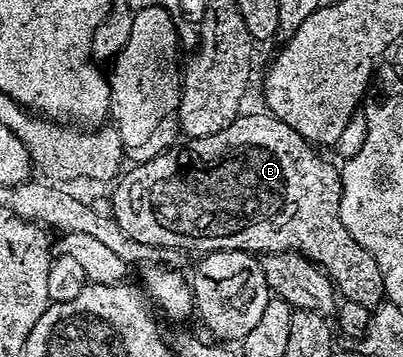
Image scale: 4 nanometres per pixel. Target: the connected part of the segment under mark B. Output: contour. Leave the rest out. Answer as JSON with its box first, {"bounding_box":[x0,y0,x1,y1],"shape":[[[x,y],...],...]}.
{"bounding_box":[110,111,385,311],"shape":[[[267,111],[247,113],[236,117],[222,131],[191,138],[184,150],[171,147],[148,162],[133,164],[132,170],[115,182],[116,190],[110,193],[112,217],[118,227],[143,245],[181,251],[197,249],[200,255],[218,249],[240,249],[253,255],[298,252],[327,273],[343,300],[362,303],[370,311],[375,309],[385,300],[382,271],[378,271],[374,255],[342,223],[340,169],[319,157],[310,142],[298,135],[294,127],[282,123],[282,119]]]}

